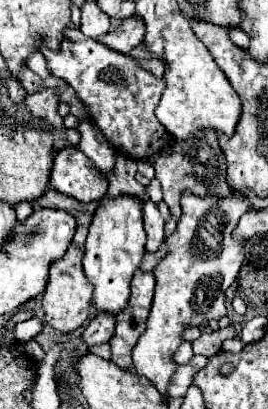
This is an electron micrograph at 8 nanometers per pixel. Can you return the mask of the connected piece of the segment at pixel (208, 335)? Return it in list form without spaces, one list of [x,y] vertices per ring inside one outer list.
[[[229,325],[227,329],[217,329],[217,331],[203,331],[201,337],[197,341],[193,341],[193,353],[195,355],[203,355],[203,357],[211,357],[213,353],[221,351],[221,343],[225,339],[235,339],[237,331],[233,329],[233,325]]]

